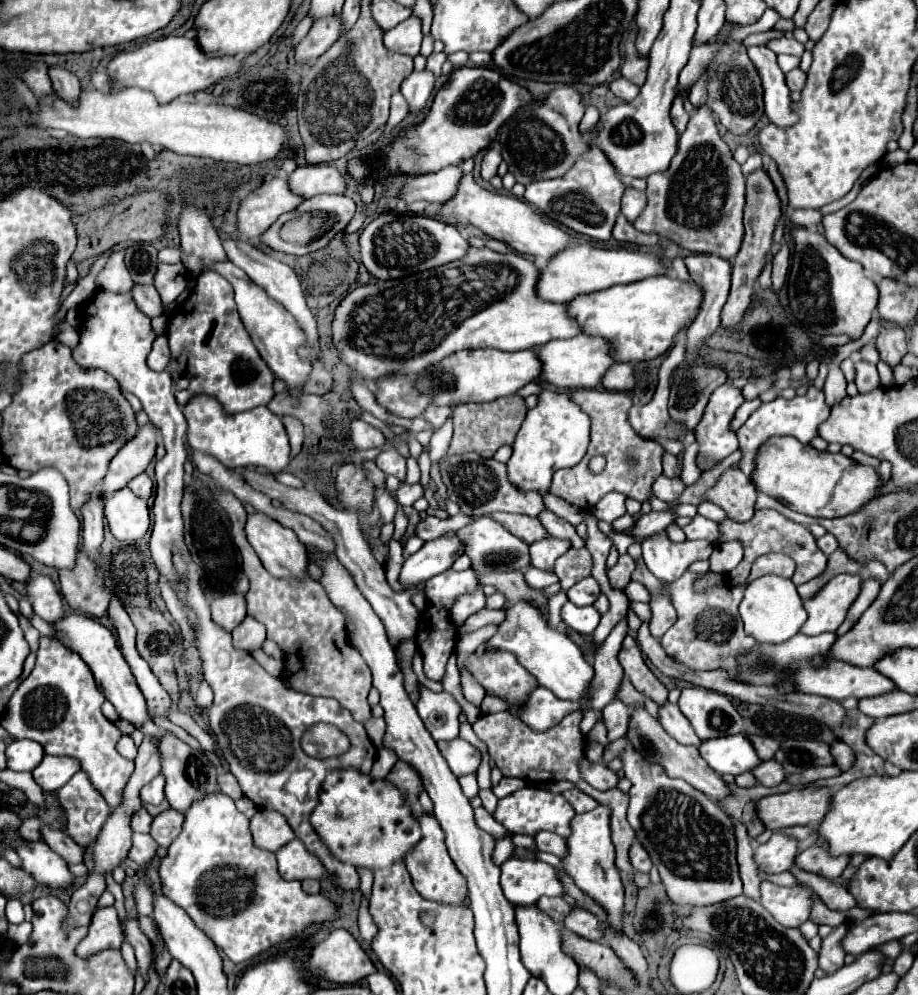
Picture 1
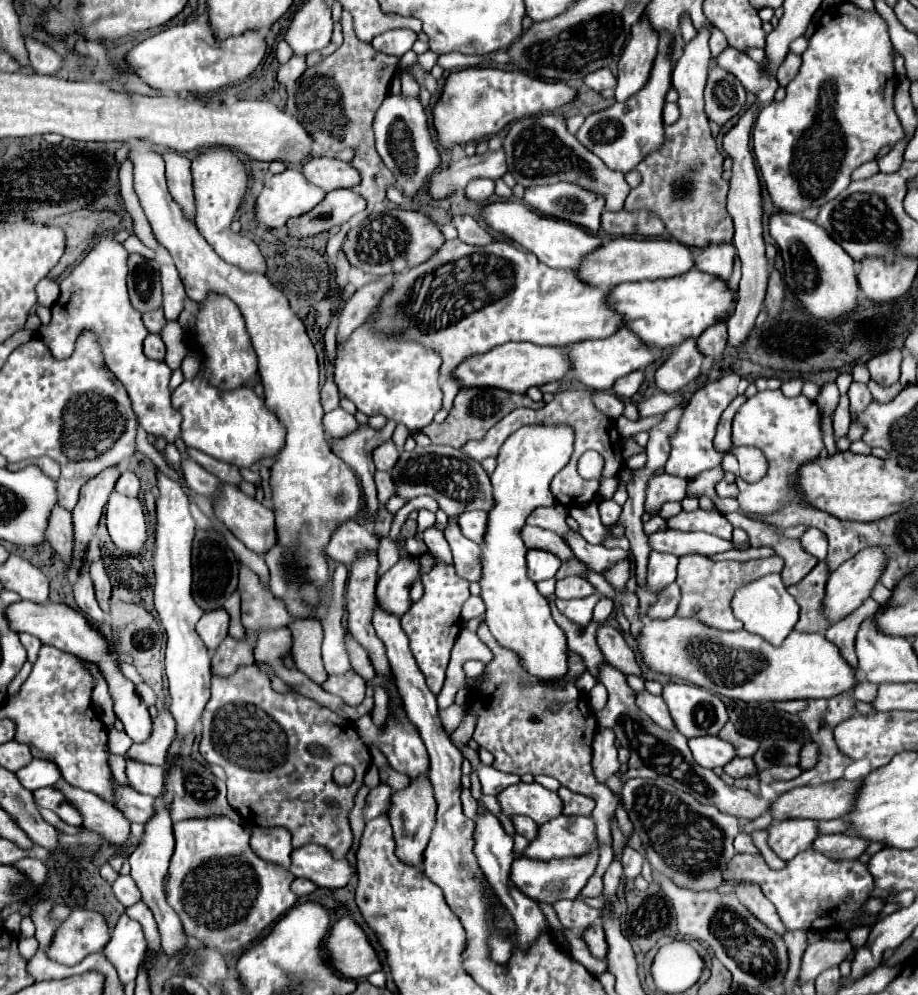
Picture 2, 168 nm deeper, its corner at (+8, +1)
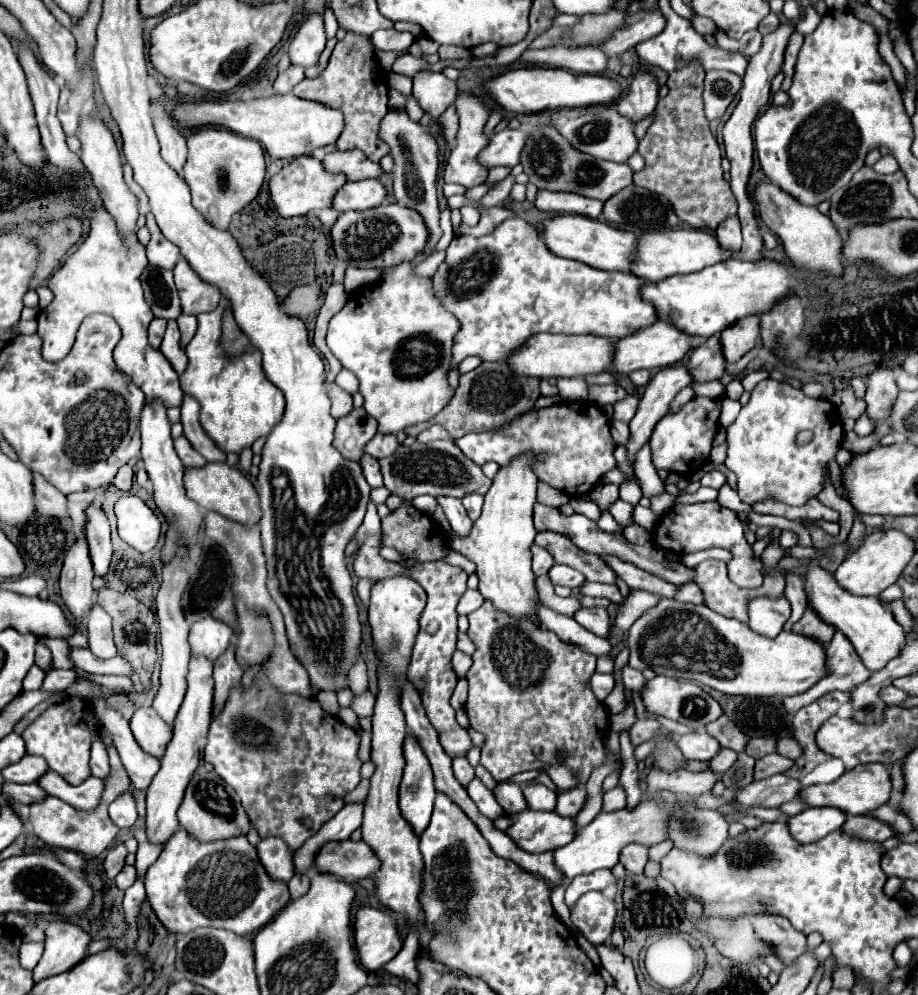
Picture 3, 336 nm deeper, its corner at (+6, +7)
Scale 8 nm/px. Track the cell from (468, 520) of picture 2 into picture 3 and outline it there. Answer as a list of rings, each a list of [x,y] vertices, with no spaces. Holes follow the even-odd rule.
[[[472,493],[472,495],[466,495],[466,497],[462,499],[462,503],[464,503],[466,511],[468,511],[468,517],[470,517],[472,521],[476,521],[476,519],[480,517],[480,511],[482,511],[484,497],[482,497],[482,495],[476,495],[476,493]]]

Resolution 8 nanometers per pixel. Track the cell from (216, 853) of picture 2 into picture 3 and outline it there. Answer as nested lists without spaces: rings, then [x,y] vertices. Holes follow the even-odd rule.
[[[184,829],[176,831],[176,835],[170,837],[158,861],[146,871],[144,883],[146,899],[150,901],[156,917],[168,931],[176,935],[186,935],[188,931],[194,931],[198,927],[220,927],[234,931],[236,935],[252,935],[290,901],[286,883],[268,877],[268,873],[258,861],[256,849],[248,843],[246,837],[220,843],[196,843],[196,839],[190,839]]]

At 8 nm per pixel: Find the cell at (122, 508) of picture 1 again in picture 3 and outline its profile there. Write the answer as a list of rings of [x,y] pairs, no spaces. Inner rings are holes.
[[[136,495],[118,499],[116,507],[118,533],[120,537],[140,553],[152,551],[160,541],[160,519],[158,515]]]

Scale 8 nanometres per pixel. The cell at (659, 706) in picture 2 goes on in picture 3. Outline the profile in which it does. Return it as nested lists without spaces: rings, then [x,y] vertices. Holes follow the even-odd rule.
[[[624,665],[622,667],[622,683],[624,683],[626,689],[632,689],[632,691],[640,693],[642,687],[644,687],[644,683],[646,683],[646,679],[644,679],[644,675],[640,671],[632,669],[630,665]]]

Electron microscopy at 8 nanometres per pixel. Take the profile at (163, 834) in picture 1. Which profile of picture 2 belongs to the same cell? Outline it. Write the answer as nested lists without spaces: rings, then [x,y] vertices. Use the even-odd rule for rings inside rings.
[[[116,783],[116,797],[118,797],[118,809],[130,819],[132,823],[146,825],[154,815],[154,797],[146,797],[136,793],[132,787],[122,787]]]

